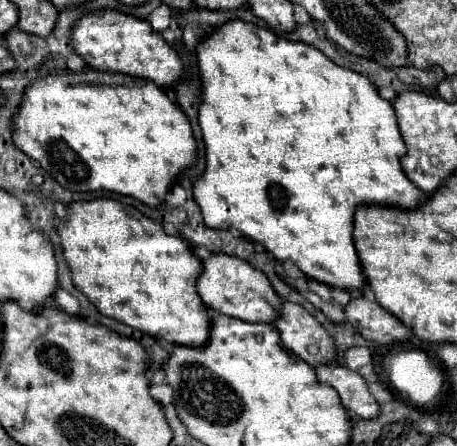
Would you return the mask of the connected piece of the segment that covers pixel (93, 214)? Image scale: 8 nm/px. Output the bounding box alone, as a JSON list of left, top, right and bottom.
[56,198,210,344]

